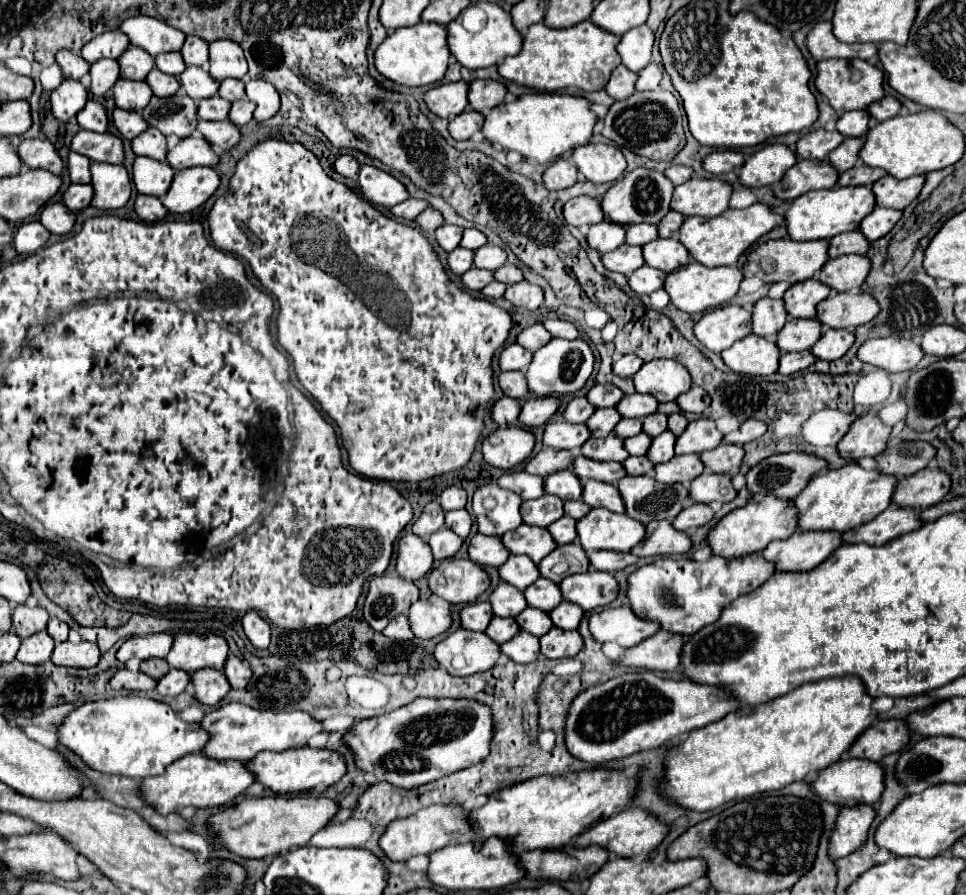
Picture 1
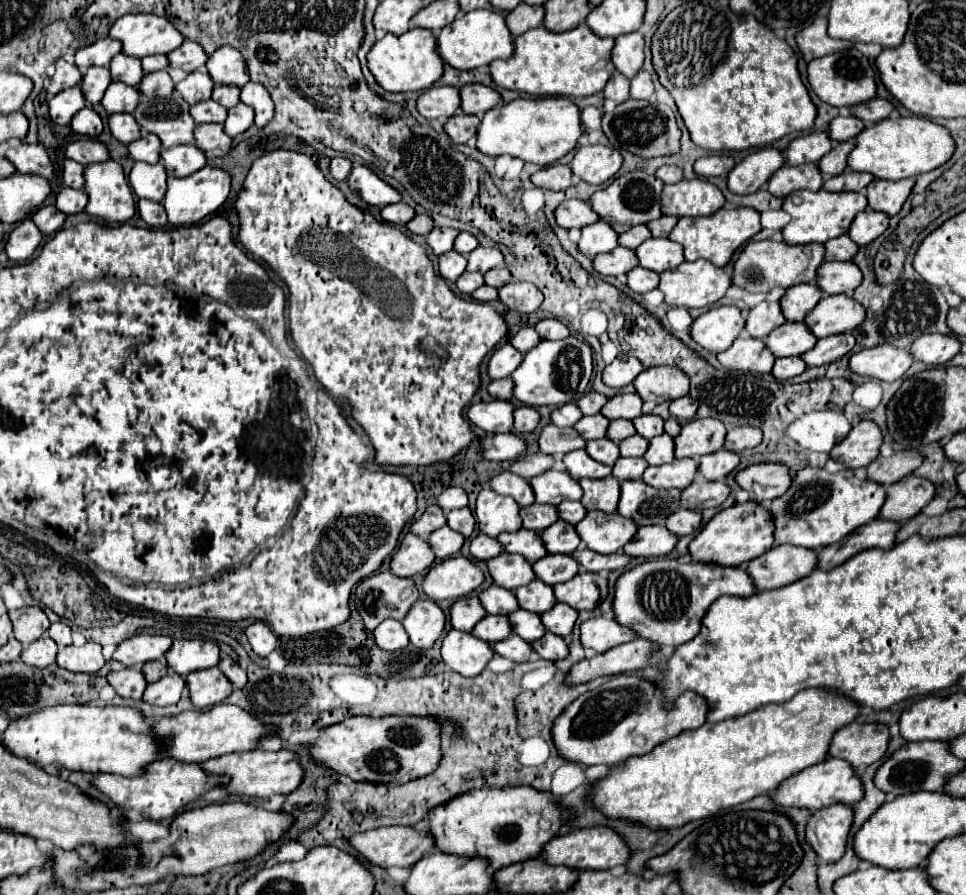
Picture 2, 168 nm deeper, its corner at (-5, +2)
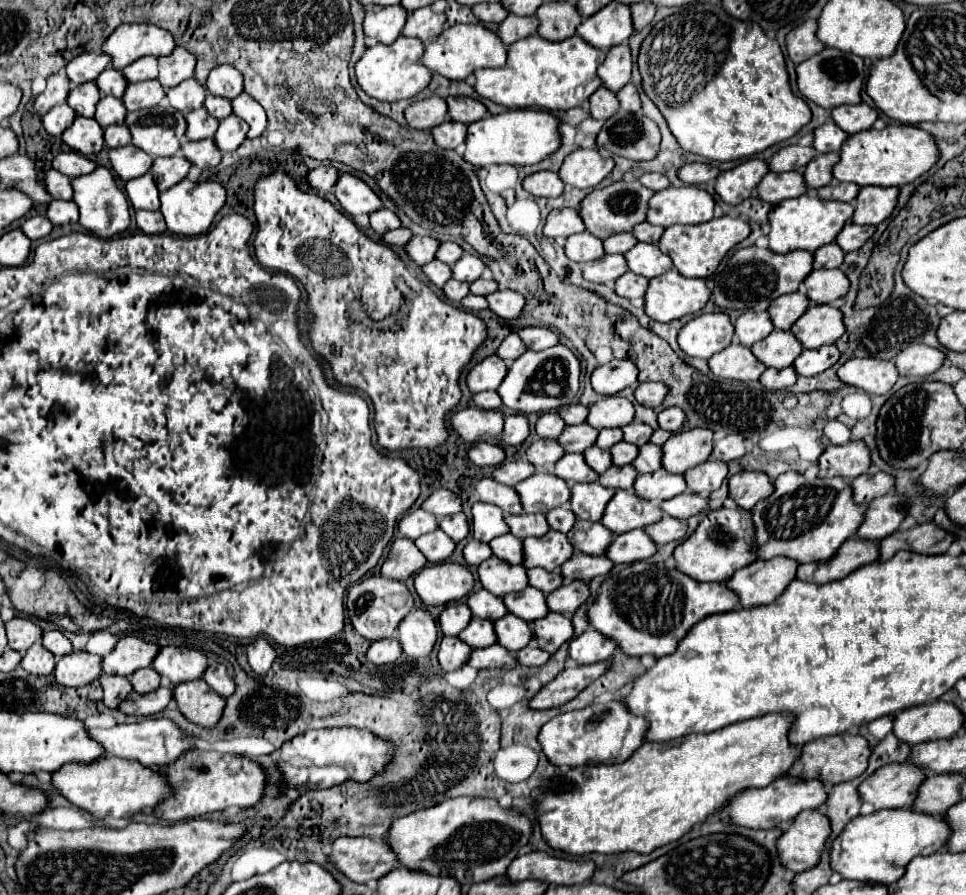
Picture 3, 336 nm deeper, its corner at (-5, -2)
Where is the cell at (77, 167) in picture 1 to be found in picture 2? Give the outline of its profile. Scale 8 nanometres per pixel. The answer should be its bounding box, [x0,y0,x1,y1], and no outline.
[63,160,83,190]

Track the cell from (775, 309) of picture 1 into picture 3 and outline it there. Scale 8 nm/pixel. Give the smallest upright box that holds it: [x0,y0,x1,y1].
[735,300,773,346]

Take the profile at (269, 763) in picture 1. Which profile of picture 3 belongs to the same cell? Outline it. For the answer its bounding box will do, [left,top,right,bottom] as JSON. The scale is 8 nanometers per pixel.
[153,750,269,822]

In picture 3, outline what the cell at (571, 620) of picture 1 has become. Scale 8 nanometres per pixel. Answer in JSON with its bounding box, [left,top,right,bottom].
[533,612,573,654]

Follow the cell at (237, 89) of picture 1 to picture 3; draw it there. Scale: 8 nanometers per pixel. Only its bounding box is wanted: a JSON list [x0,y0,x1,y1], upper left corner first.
[205,94,233,120]

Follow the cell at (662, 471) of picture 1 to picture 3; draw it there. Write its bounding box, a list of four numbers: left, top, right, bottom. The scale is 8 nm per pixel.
[635,470,687,500]

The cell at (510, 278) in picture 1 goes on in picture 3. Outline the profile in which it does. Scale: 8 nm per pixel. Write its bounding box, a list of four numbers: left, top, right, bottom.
[469,278,497,296]

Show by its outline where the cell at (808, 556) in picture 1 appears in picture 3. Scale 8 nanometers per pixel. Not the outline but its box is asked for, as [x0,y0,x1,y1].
[725,560,797,606]

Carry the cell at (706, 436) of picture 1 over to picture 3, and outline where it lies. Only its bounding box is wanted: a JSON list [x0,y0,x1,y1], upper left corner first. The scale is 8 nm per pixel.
[663,428,713,474]

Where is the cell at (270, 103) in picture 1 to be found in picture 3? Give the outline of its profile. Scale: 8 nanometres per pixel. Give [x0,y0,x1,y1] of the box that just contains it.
[233,94,267,138]

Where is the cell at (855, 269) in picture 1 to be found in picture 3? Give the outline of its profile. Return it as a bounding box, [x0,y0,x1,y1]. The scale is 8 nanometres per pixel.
[805,270,849,304]

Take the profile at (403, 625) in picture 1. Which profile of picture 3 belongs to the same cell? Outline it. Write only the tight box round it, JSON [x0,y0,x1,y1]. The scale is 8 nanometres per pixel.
[367,638,401,664]

